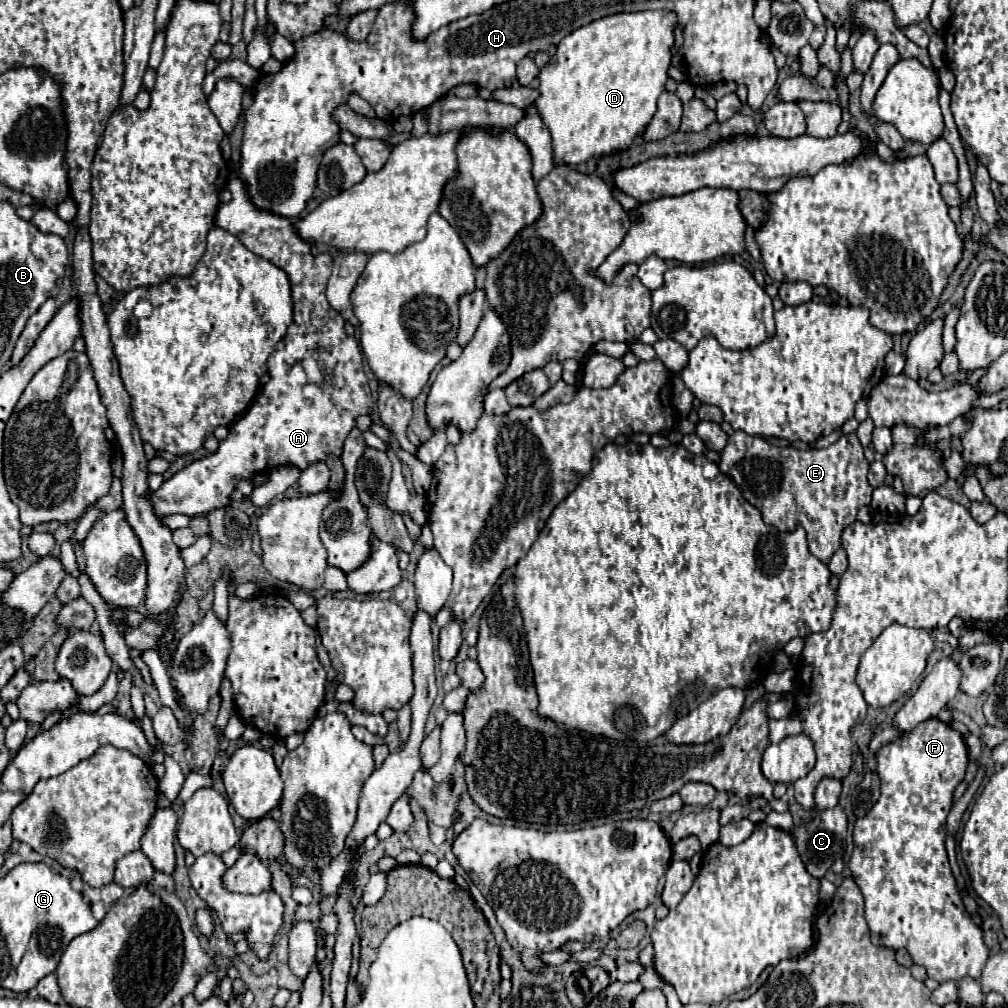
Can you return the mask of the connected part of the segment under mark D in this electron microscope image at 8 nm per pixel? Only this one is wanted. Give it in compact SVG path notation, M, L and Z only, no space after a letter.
M674 11L616 13L592 21L560 41L556 55L540 69L540 97L536 99L536 109L552 133L556 165L578 165L594 155L610 155L616 149L626 149L644 131L656 113L656 99L668 81L676 25L678 17Z

